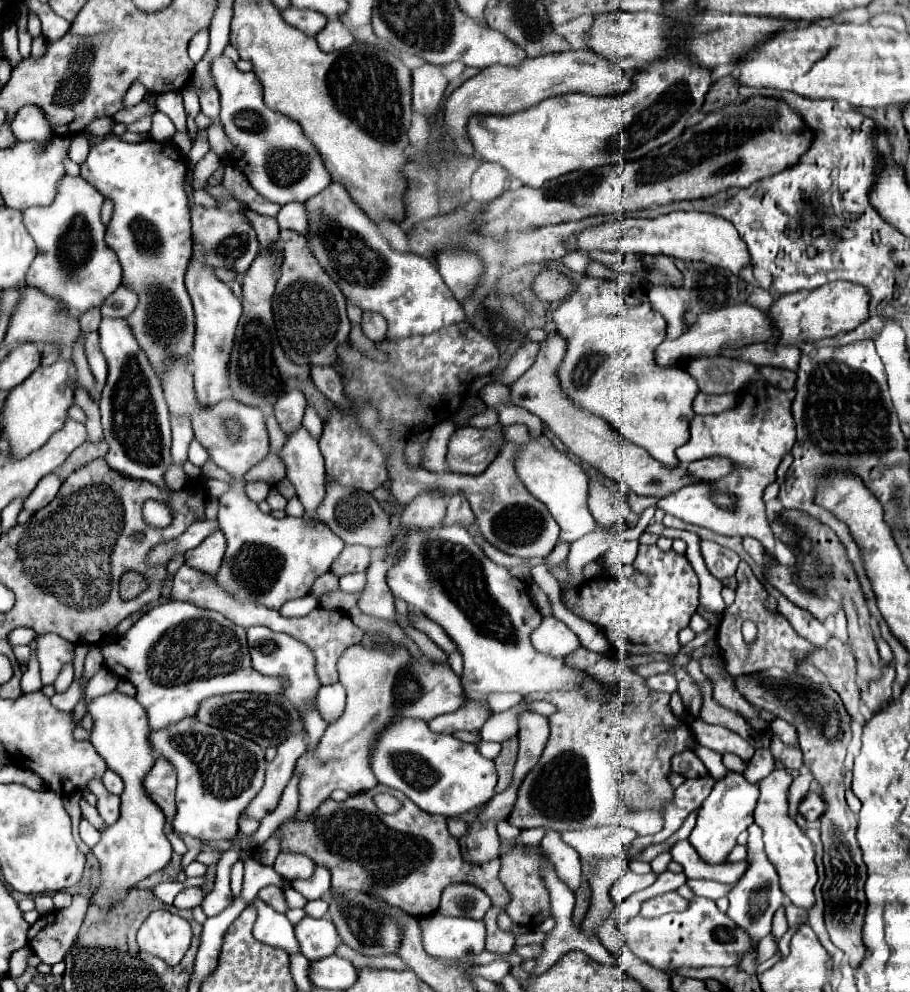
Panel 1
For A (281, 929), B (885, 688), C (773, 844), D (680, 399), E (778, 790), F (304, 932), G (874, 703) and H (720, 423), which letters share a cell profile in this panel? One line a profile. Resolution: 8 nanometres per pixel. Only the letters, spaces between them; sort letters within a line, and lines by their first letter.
A
B G
C E
D
F
H

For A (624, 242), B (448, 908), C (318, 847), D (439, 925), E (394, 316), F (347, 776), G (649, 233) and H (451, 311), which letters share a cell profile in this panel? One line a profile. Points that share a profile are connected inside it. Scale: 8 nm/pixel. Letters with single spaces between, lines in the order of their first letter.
A G
B
C
D
E H
F

